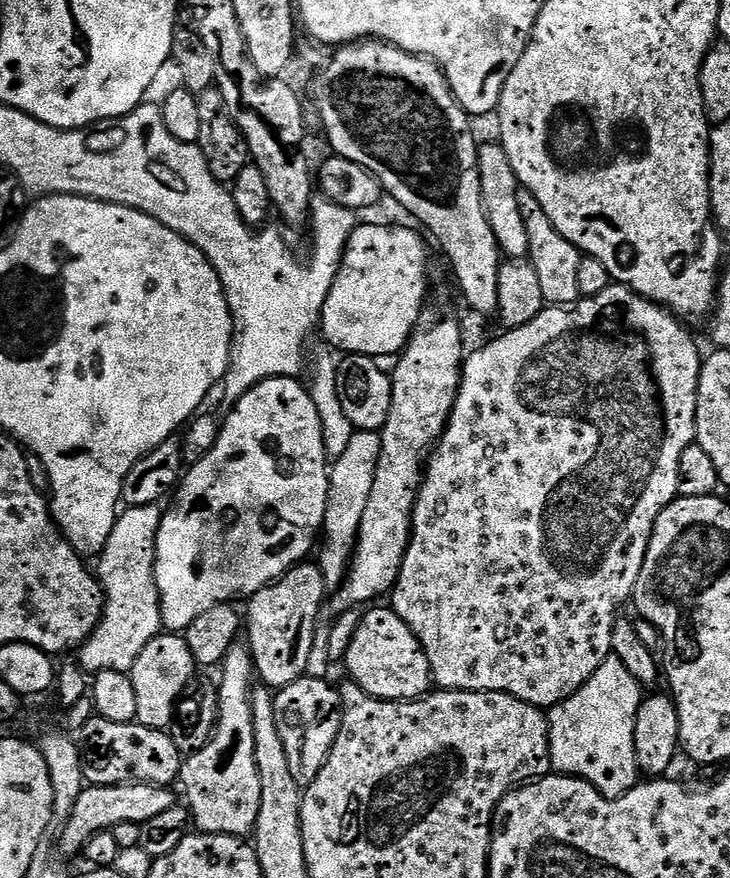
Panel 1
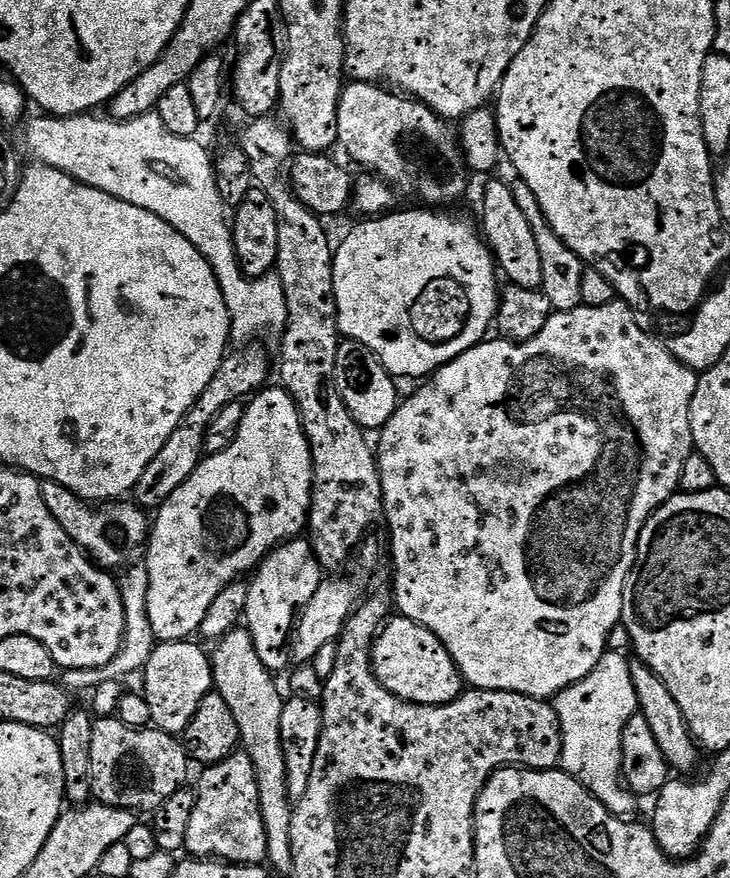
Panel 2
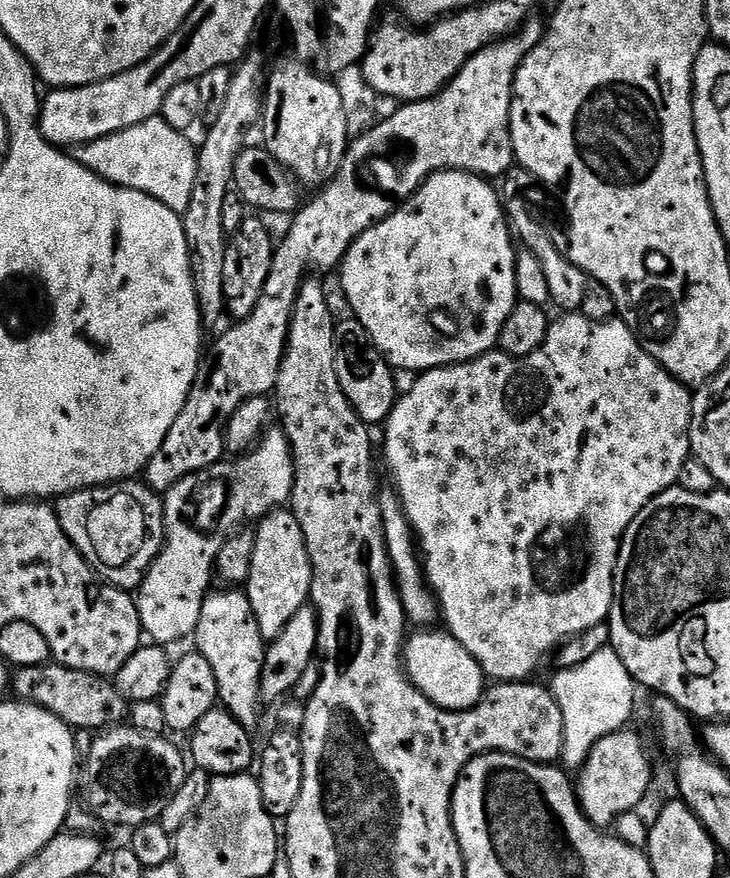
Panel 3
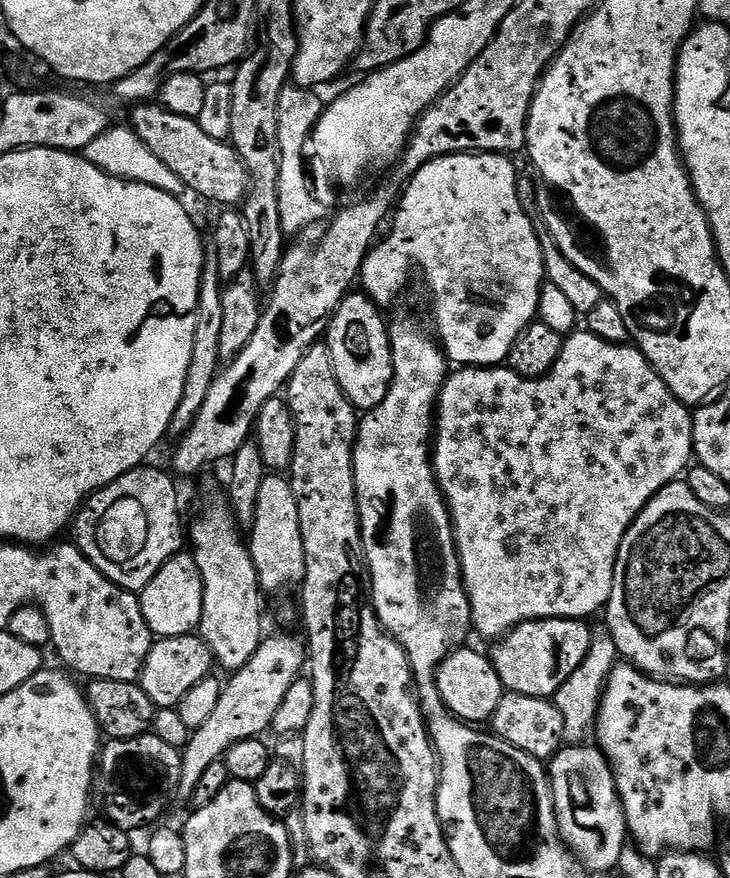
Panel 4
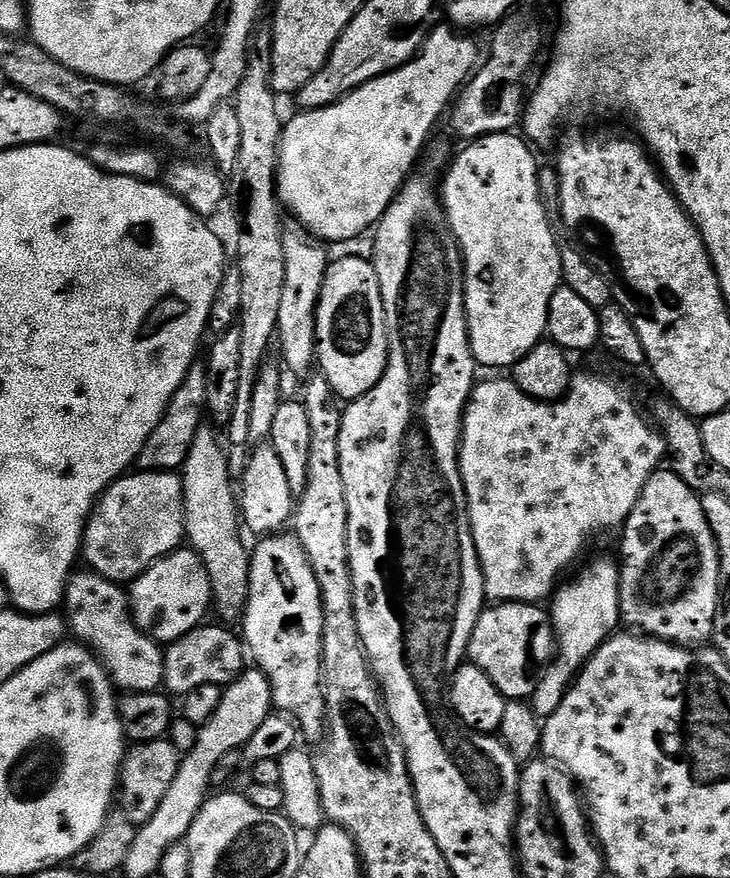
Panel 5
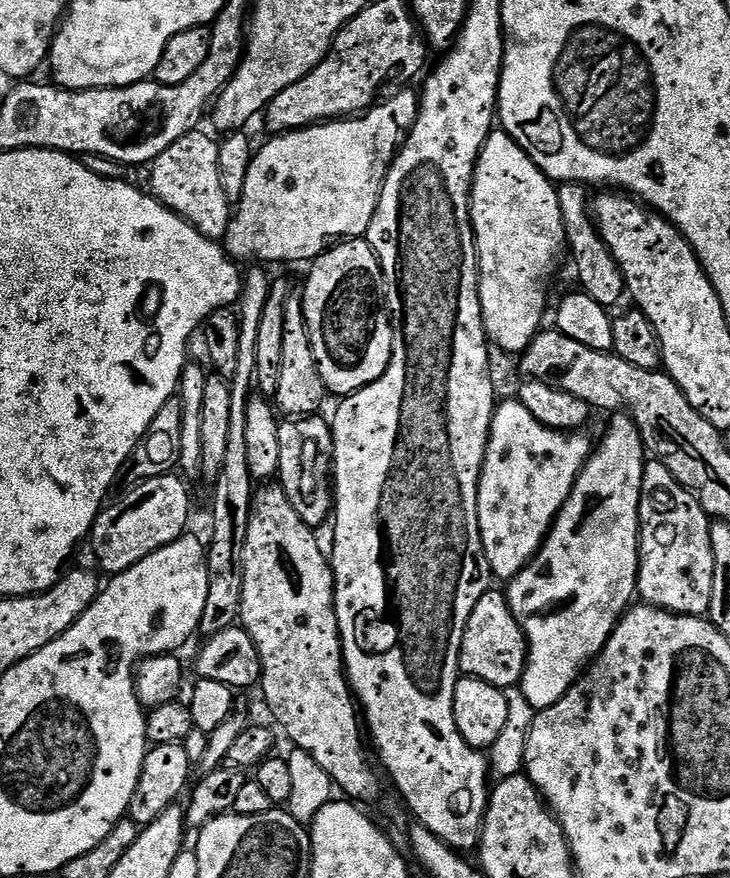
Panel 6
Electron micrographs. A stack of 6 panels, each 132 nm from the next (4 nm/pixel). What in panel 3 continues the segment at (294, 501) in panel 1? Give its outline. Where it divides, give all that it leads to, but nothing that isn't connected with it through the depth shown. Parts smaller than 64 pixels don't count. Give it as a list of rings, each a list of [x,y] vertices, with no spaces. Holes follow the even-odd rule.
[[[269,430],[265,432],[264,439],[252,449],[251,452],[233,459],[229,462],[221,462],[218,464],[211,464],[210,467],[204,468],[201,472],[195,472],[190,474],[186,478],[182,478],[169,492],[163,497],[164,501],[164,547],[160,549],[160,555],[157,556],[156,561],[148,567],[148,571],[144,573],[144,580],[140,583],[138,589],[138,595],[135,597],[136,605],[140,611],[140,627],[146,630],[153,636],[151,638],[157,645],[169,646],[175,640],[184,640],[193,635],[198,626],[198,618],[202,614],[202,602],[204,597],[208,595],[210,589],[214,584],[214,573],[216,571],[216,559],[218,554],[222,550],[222,546],[232,536],[235,536],[237,531],[245,527],[244,524],[247,520],[251,522],[258,522],[264,516],[267,516],[269,512],[275,512],[277,508],[283,508],[292,499],[292,487],[294,486],[294,462],[292,461],[292,447],[288,441],[288,436],[283,430]]]

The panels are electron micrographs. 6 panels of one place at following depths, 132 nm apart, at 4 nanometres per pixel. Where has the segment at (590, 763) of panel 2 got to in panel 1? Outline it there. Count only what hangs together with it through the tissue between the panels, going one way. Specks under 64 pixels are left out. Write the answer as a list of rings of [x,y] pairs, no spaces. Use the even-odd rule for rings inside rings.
[[[609,656],[574,695],[567,696],[561,704],[553,704],[547,713],[553,769],[565,776],[577,776],[579,780],[593,784],[607,800],[616,800],[636,787],[642,780],[634,750],[634,726],[641,699],[642,686],[634,678],[634,674],[630,674],[630,670],[626,670],[626,666],[622,666],[616,656]]]

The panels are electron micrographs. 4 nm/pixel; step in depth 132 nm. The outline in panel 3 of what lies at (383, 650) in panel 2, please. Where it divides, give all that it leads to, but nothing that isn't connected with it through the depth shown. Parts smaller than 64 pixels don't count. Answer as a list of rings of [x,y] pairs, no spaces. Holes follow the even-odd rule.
[[[420,630],[417,636],[409,635],[404,646],[404,671],[412,685],[430,702],[447,712],[464,712],[474,707],[484,698],[486,691],[486,677],[482,666],[462,646],[462,642],[455,640],[447,631]]]

